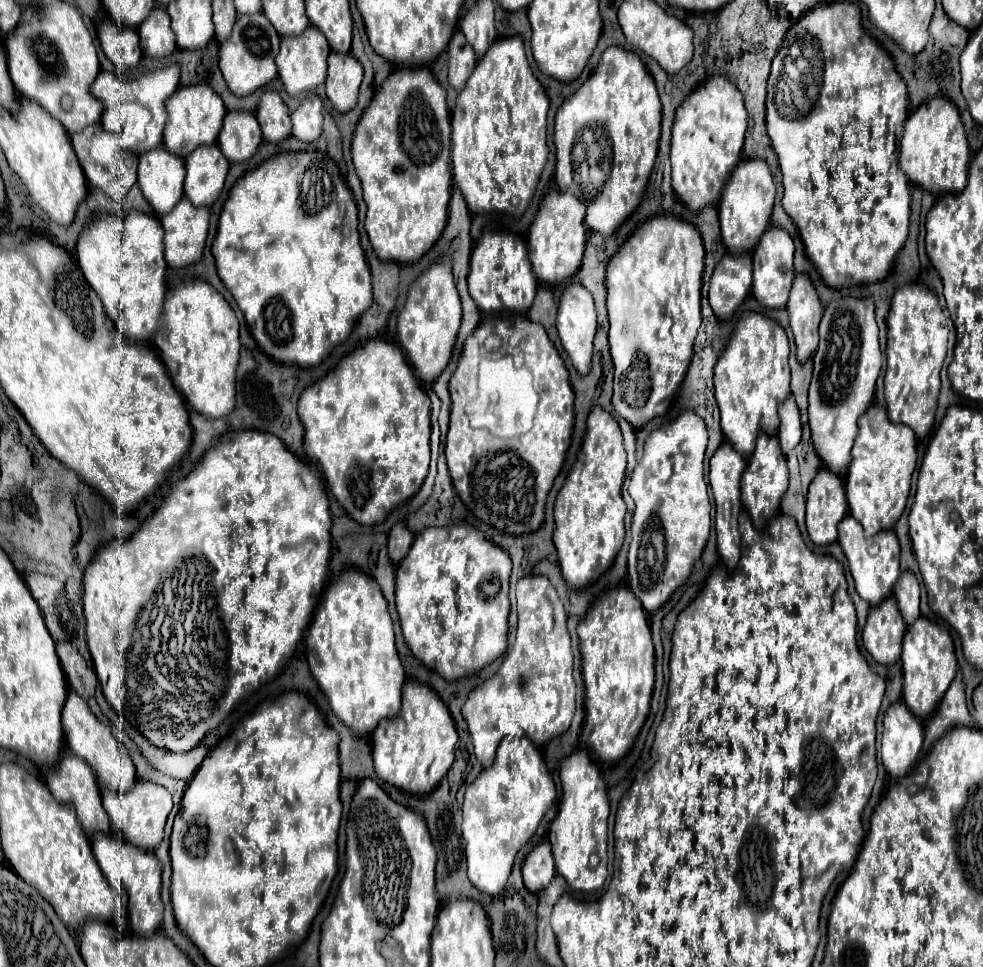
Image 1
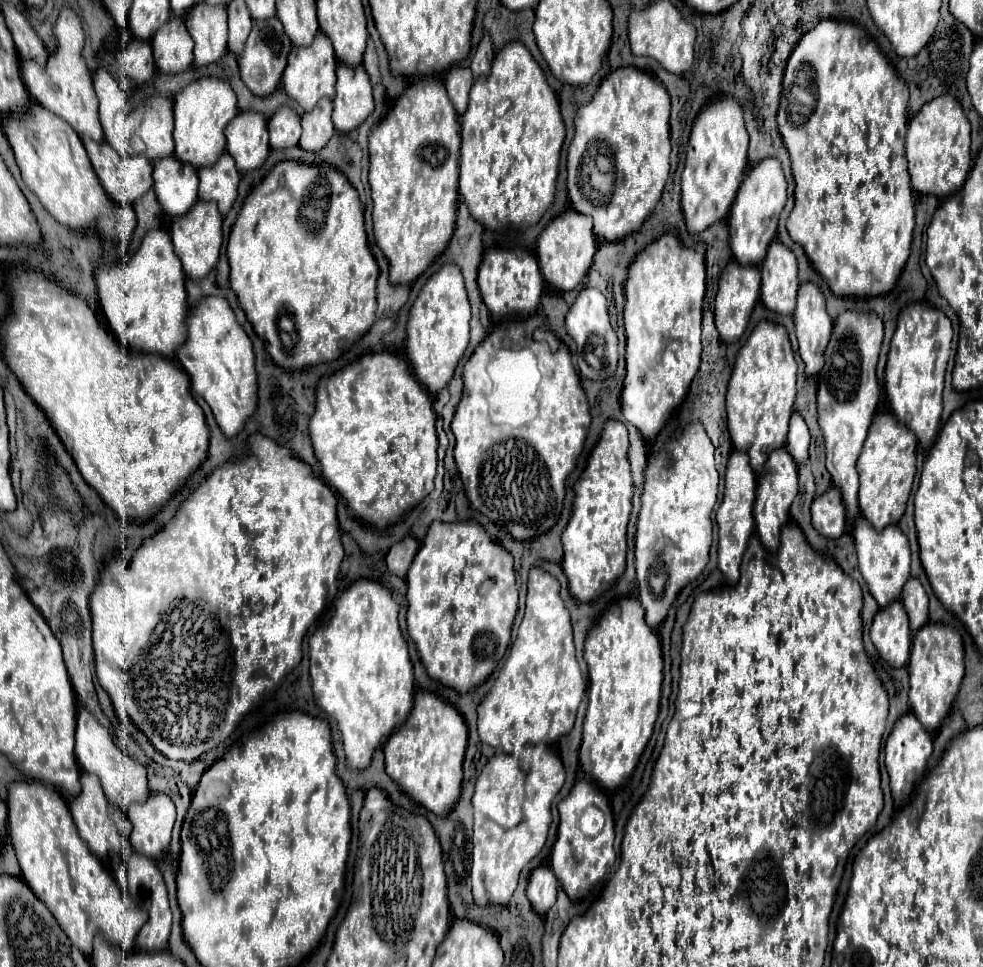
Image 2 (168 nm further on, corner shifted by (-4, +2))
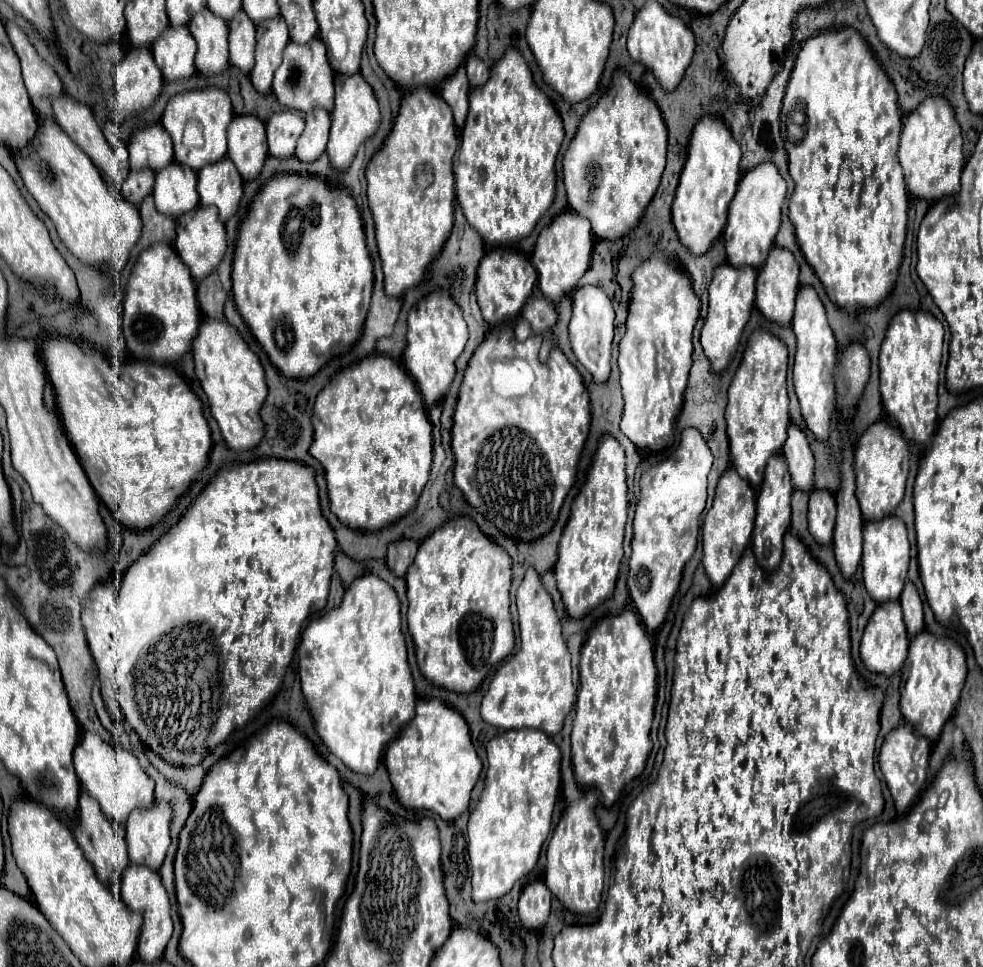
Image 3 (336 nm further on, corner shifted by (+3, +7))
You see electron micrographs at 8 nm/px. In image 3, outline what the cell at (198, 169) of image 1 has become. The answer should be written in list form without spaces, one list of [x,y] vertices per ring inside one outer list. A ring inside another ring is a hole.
[[[223,157],[217,163],[205,165],[197,173],[197,193],[199,203],[205,207],[217,207],[221,213],[221,221],[227,221],[235,215],[241,195],[243,195],[243,179],[237,173],[237,167],[229,157]]]

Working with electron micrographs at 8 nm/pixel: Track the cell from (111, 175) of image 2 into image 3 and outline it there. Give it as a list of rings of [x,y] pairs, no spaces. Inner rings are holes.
[[[139,169],[139,171],[131,171],[129,177],[117,187],[117,193],[127,199],[133,205],[139,205],[143,201],[145,195],[149,195],[153,191],[153,169]]]

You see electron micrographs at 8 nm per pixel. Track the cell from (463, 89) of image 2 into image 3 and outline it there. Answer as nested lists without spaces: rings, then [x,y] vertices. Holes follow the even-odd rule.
[[[461,65],[441,85],[441,97],[453,109],[453,117],[455,117],[455,125],[457,127],[463,127],[463,123],[465,123],[465,115],[467,115],[467,107],[469,107],[467,95],[469,95],[469,81],[467,81],[465,67]]]

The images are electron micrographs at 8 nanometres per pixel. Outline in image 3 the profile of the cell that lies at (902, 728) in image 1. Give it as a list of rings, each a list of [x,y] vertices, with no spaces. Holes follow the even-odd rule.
[[[901,723],[897,725],[883,741],[879,751],[879,767],[887,781],[887,787],[891,791],[891,797],[895,801],[895,809],[899,815],[905,815],[909,807],[917,801],[925,779],[927,779],[927,765],[929,765],[929,753],[931,753],[931,741],[925,741],[925,737],[917,737],[909,725]]]

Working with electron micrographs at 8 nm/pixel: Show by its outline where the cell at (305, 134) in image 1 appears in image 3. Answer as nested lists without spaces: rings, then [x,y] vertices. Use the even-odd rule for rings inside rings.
[[[321,107],[305,113],[305,131],[297,141],[295,157],[301,161],[315,161],[321,153],[325,153],[329,137],[329,113]]]

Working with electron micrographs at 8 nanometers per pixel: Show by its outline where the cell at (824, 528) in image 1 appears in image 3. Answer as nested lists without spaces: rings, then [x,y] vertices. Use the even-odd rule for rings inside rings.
[[[825,489],[809,495],[809,531],[817,543],[831,543],[835,529],[835,497]]]

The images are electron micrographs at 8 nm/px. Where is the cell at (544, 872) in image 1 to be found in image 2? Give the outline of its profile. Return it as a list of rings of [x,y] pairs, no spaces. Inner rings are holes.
[[[548,866],[536,868],[528,880],[528,900],[532,908],[540,916],[546,914],[554,906],[556,894],[558,894],[558,882],[552,870]]]

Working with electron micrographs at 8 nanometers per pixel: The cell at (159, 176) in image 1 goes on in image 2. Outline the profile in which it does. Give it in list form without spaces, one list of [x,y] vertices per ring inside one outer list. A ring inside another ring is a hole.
[[[174,156],[154,162],[154,192],[162,210],[184,216],[198,202],[198,172]]]

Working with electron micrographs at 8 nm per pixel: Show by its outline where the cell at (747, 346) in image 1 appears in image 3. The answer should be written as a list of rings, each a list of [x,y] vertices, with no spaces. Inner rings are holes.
[[[767,329],[751,333],[743,353],[743,361],[729,385],[729,399],[725,409],[729,449],[733,465],[739,475],[759,489],[767,459],[779,453],[789,427],[789,397],[787,397],[787,347]]]

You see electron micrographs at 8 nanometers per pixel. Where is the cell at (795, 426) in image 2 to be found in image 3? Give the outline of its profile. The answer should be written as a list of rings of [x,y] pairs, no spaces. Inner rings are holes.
[[[789,425],[789,437],[783,445],[783,455],[789,465],[791,483],[795,489],[813,489],[813,453],[809,449],[805,433],[797,425]]]

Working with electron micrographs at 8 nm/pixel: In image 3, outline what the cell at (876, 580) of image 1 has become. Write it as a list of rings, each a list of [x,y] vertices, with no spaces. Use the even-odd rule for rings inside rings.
[[[885,517],[883,521],[867,521],[863,527],[863,583],[867,593],[877,601],[897,601],[907,579],[909,569],[909,539],[905,523],[899,517]]]

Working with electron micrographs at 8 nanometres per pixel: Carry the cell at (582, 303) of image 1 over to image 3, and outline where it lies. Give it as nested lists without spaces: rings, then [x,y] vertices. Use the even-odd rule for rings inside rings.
[[[585,285],[575,289],[573,293],[573,315],[569,323],[569,339],[571,339],[571,349],[579,363],[593,375],[597,383],[607,381],[611,373],[611,341],[613,341],[613,331],[615,331],[615,311],[611,305],[611,299],[601,287]]]

